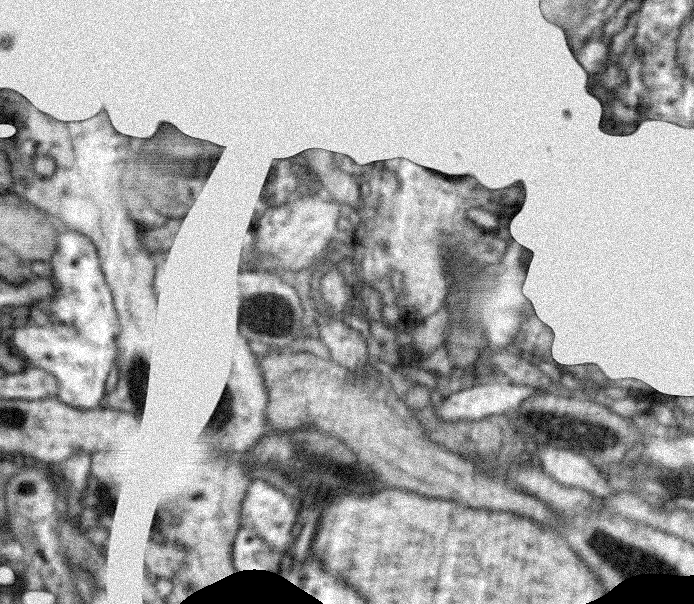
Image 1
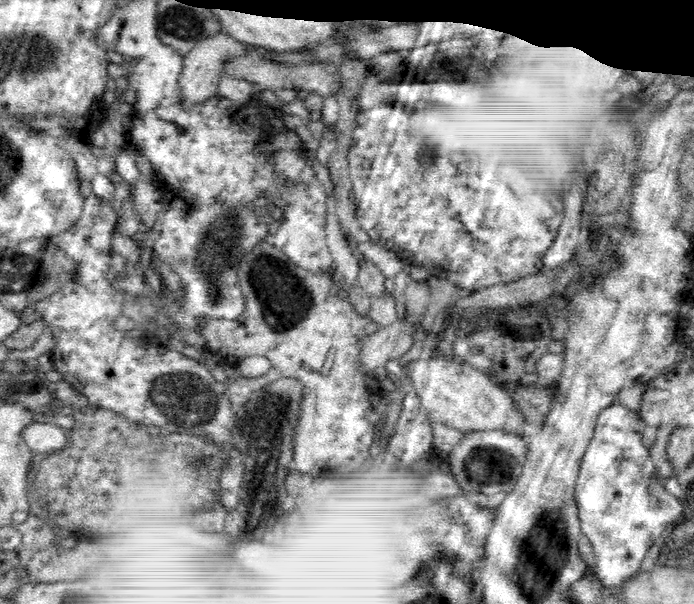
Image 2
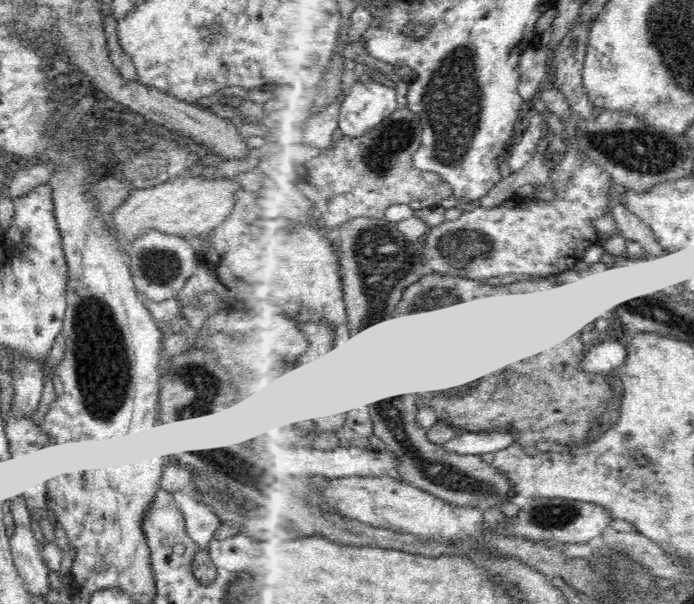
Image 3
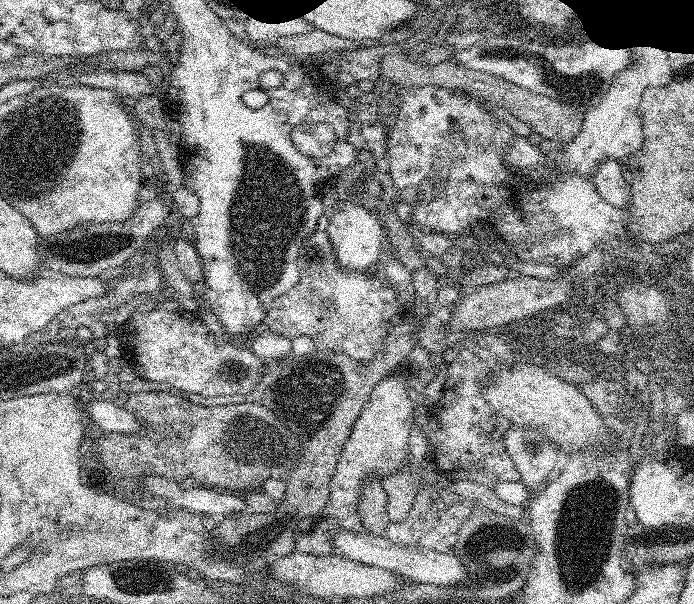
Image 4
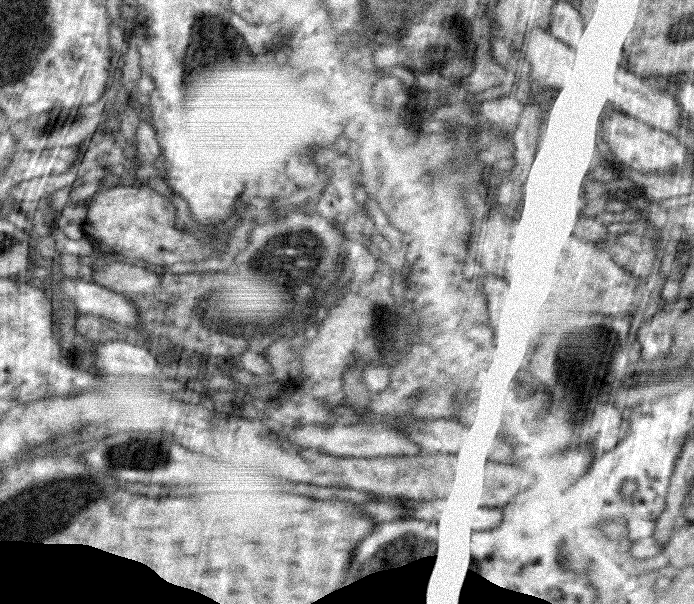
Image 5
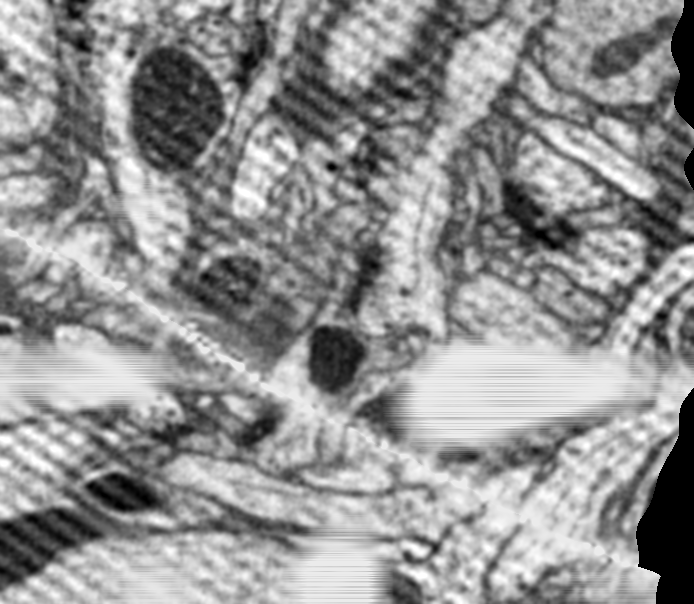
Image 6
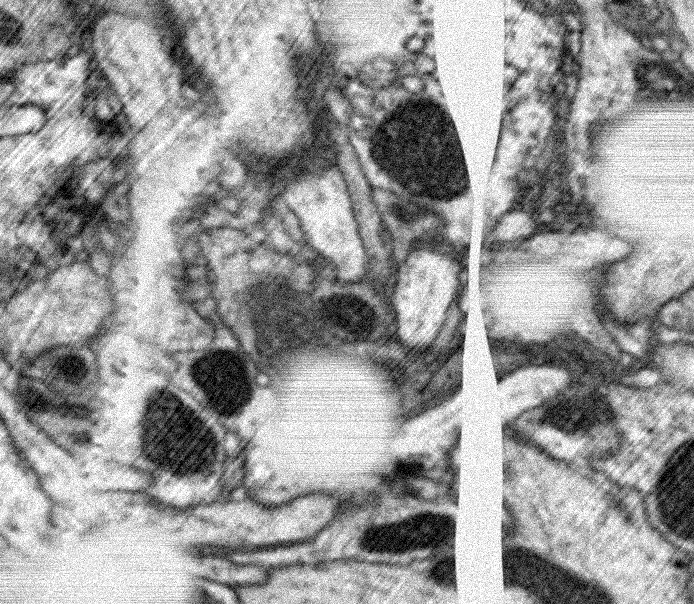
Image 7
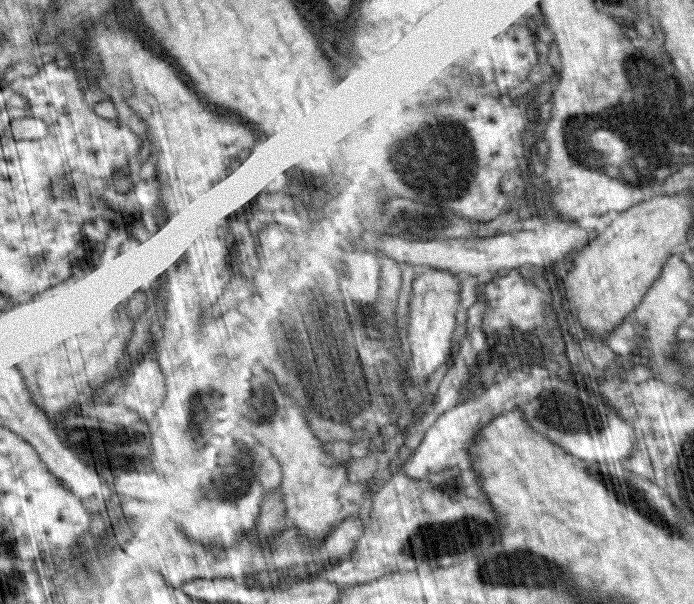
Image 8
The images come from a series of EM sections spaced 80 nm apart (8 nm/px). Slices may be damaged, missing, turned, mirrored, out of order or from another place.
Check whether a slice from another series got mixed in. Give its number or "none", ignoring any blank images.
none

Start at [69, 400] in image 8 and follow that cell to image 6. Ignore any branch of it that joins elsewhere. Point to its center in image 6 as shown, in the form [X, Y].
[510, 321]

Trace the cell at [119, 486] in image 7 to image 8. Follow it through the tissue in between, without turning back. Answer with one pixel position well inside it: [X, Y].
[147, 487]

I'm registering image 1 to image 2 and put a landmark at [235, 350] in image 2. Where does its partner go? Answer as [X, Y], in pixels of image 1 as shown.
[504, 202]

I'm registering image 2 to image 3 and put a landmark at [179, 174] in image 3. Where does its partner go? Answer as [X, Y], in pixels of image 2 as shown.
[481, 373]

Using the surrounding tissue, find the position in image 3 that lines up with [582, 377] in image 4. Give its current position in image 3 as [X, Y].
[119, 186]

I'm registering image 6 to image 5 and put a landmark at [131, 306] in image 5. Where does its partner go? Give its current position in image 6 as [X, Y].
[103, 345]

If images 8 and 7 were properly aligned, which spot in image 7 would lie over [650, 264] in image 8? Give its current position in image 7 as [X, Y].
[678, 280]

